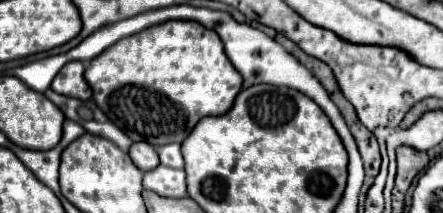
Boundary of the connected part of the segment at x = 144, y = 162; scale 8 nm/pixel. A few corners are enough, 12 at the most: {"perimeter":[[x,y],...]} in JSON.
{"perimeter":[[132,144],[128,154],[142,172],[160,164],[154,146]]}

